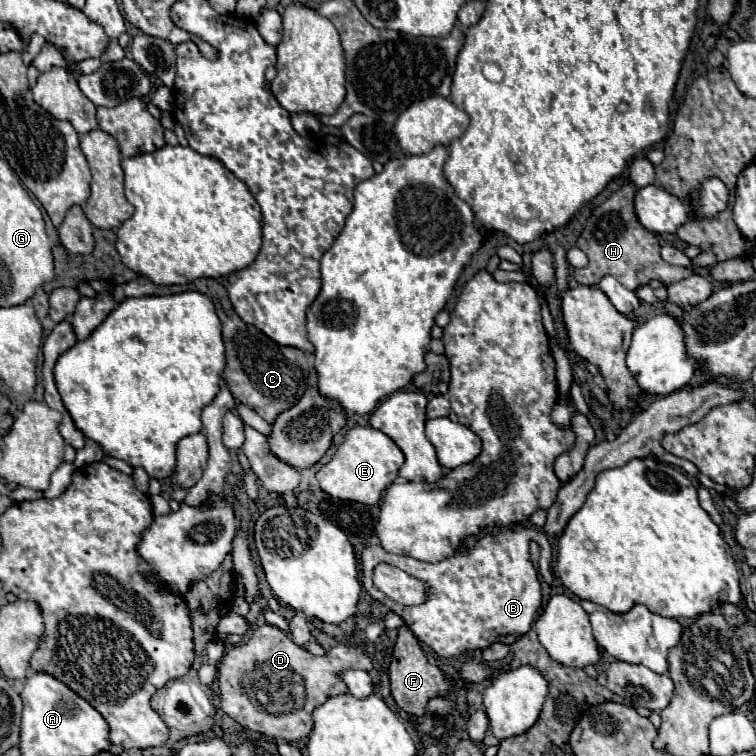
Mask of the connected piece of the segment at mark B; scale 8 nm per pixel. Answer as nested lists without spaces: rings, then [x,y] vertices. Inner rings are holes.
[[[512,525],[512,527],[502,527],[498,533],[486,533],[478,539],[476,545],[472,547],[460,547],[454,555],[438,561],[438,563],[424,563],[412,557],[398,557],[392,553],[386,553],[380,545],[370,545],[362,551],[360,563],[362,563],[362,583],[364,589],[372,595],[372,599],[380,601],[386,605],[390,611],[400,615],[408,629],[424,643],[428,645],[434,653],[442,657],[456,657],[462,655],[462,651],[474,651],[474,649],[486,649],[496,641],[504,643],[514,643],[518,637],[526,635],[532,627],[532,621],[536,617],[536,611],[540,609],[542,597],[540,597],[540,581],[538,573],[530,561],[530,547],[528,543],[532,539],[546,539],[544,531],[532,525]],[[378,563],[392,563],[400,569],[406,569],[408,573],[430,573],[430,595],[428,601],[416,607],[404,607],[400,603],[394,603],[392,599],[384,597],[374,585],[372,585],[372,571]]]

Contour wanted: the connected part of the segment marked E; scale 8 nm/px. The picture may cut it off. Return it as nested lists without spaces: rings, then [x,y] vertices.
[[[352,427],[346,433],[332,461],[322,469],[318,469],[316,479],[320,489],[330,497],[344,501],[358,501],[364,505],[376,505],[382,497],[382,491],[396,481],[402,463],[404,453],[386,433],[374,427]]]

